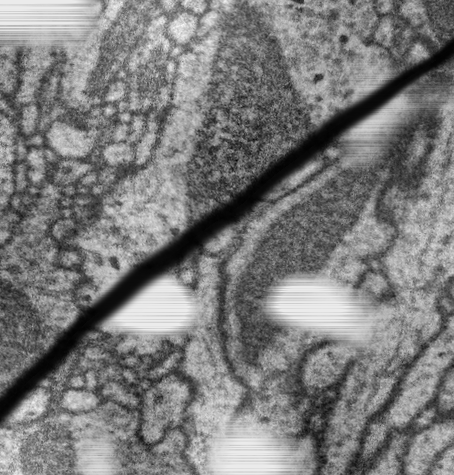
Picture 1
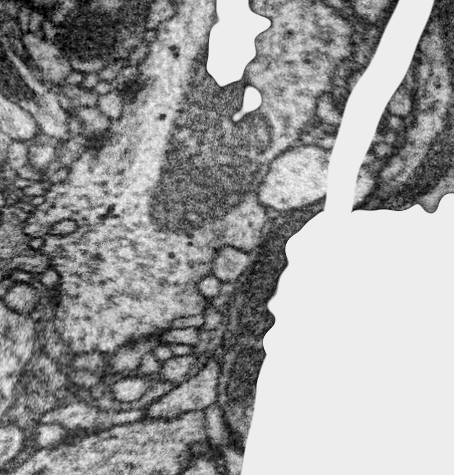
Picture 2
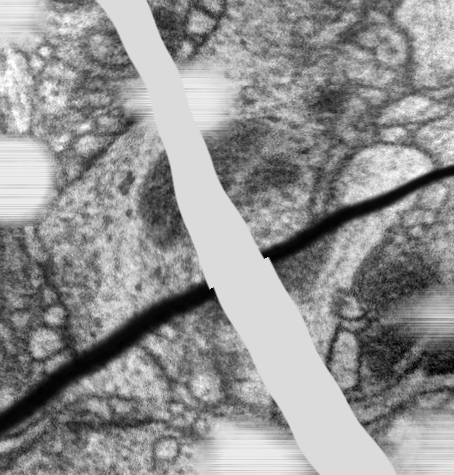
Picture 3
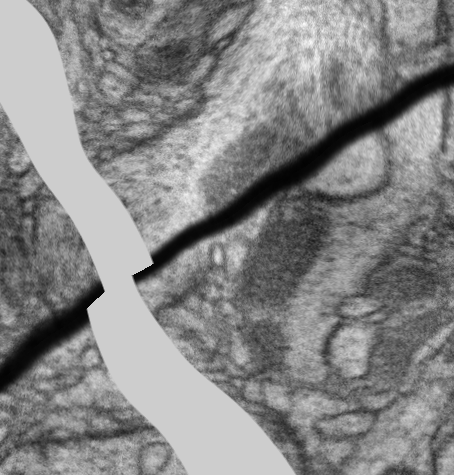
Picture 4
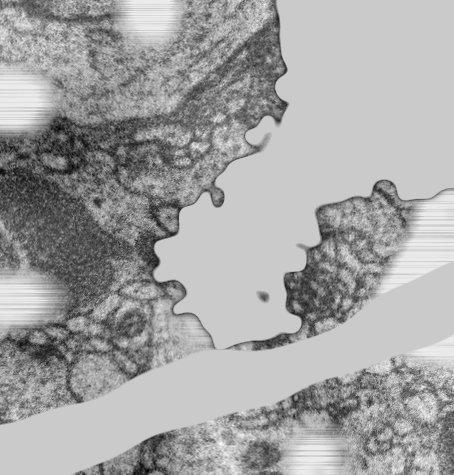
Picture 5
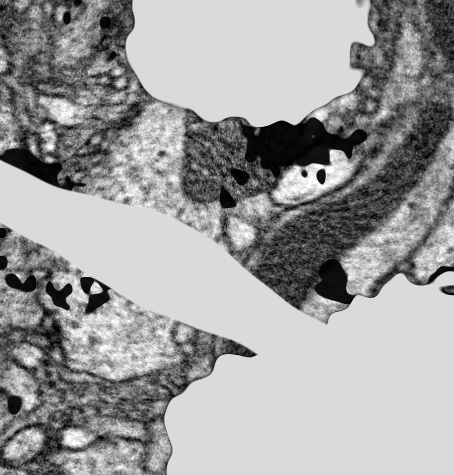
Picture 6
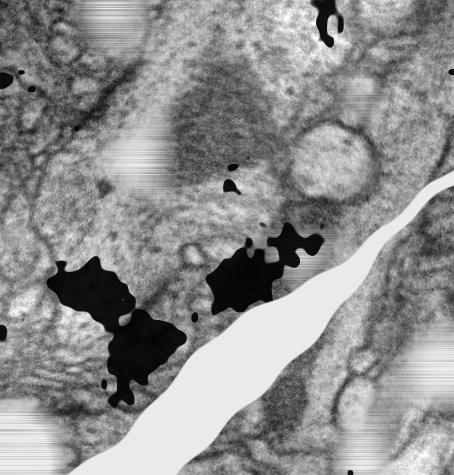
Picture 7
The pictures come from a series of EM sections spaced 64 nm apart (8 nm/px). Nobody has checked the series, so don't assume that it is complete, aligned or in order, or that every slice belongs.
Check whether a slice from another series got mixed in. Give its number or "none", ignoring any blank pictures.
5

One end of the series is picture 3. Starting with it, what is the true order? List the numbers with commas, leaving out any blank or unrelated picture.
3, 4, 7, 2, 6, 1

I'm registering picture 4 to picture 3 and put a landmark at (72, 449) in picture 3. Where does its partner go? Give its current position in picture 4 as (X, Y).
(36, 468)

